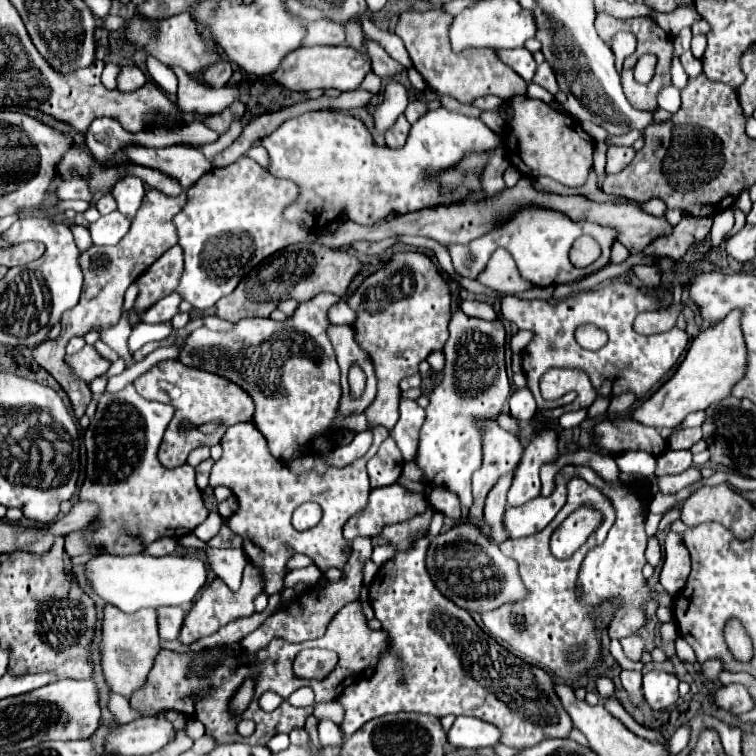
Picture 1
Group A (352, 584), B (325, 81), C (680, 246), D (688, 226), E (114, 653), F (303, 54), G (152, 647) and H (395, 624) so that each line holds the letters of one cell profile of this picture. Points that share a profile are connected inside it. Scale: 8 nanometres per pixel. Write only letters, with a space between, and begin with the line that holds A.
A
B F
C D
E G
H

